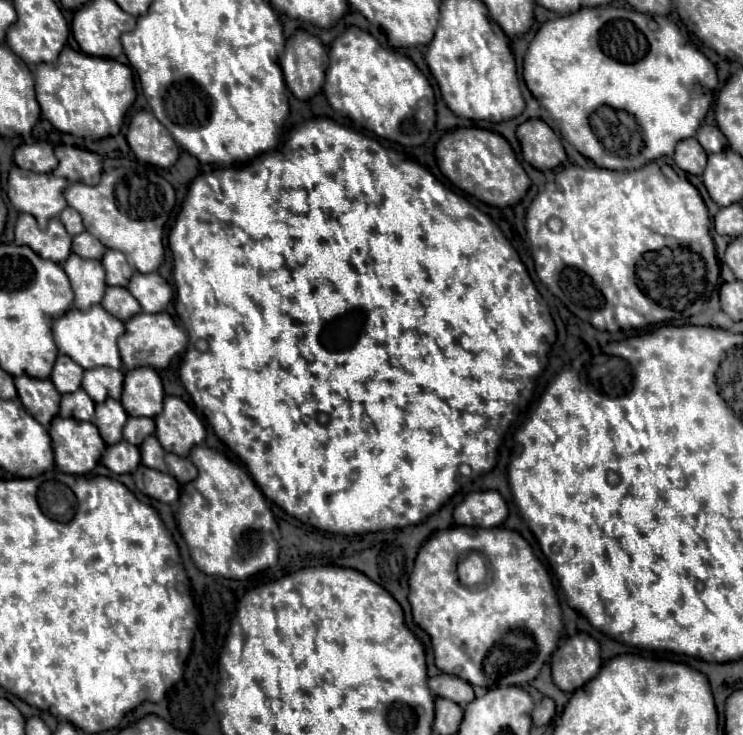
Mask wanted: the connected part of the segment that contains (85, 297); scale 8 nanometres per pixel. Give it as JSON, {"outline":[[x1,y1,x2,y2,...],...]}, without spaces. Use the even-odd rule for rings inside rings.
{"outline":[[71,253,67,257,67,261,61,265,63,265,63,269,71,281,73,293,75,293,75,303,73,303,75,309,85,311,85,309,101,303,103,293,107,289,105,271,103,271,101,261,83,259,83,257]]}

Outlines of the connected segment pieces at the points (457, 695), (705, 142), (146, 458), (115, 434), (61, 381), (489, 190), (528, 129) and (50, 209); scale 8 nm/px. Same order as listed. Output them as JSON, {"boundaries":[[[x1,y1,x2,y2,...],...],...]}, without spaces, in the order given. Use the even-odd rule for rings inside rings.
{"boundaries":[[[441,673,439,677,429,679,429,687,431,687,435,697,443,697,443,699,455,701,461,707,467,707,475,699,473,687,467,681,463,681,459,677,453,677,453,675]],[[707,123,701,125,699,131,697,131,697,139,699,139,699,143,703,145,703,149,707,153,719,153,727,147,725,135,715,125,707,125]],[[153,435,143,441,143,445,139,447,139,451,141,451,141,459,143,459,145,467,151,467,155,471,167,473,167,465,163,461,165,451,163,451,163,447,159,447,159,441]],[[107,399,105,403,99,403,95,407,95,427,99,427,99,433,103,435,103,441,107,445,119,443,121,431,127,423,127,413,123,405,115,399]],[[59,355,51,373,51,381,57,387,57,391,61,395,77,391,81,387,81,379,83,379,83,369,67,355]],[[455,129,445,133,437,147,435,157,441,173,459,189,473,195,475,199,493,205,493,207,509,207,523,199,529,189,529,177,521,163,517,161,511,145,499,133,487,129]],[[529,119,517,127,523,159,539,171,555,169,565,161,565,149,555,131,541,119]],[[13,167,9,173,7,197,17,211,33,215,39,225,45,227,49,219,57,217,67,207,67,201,63,199,65,187,67,179,63,177]]]}

